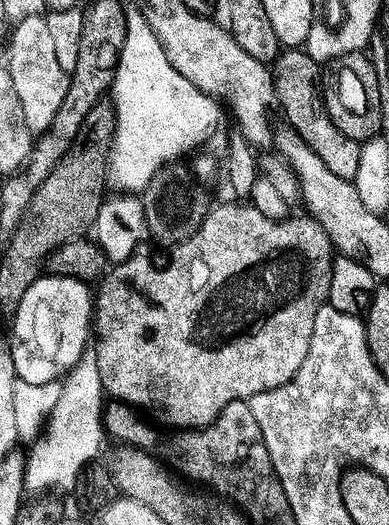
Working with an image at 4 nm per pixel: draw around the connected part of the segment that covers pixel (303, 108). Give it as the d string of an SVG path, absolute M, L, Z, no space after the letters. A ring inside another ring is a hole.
M304 49L285 50L274 64L274 78L276 97L279 106L281 108L284 106L285 117L292 122L289 123L291 130L297 131L312 146L314 153L322 157L330 173L335 173L337 177L343 179L353 180L358 177L362 145L346 137L327 115L325 98L320 90L322 69L316 60Z

